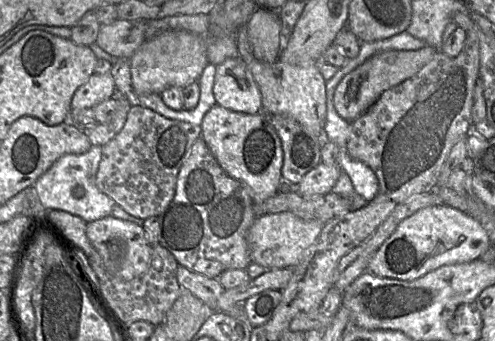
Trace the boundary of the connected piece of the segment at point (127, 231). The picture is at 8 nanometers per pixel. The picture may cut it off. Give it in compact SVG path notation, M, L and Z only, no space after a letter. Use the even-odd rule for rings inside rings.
M109 215L87 223L86 235L101 256L106 270L113 276L130 281L149 269L152 246L146 239L143 226Z

